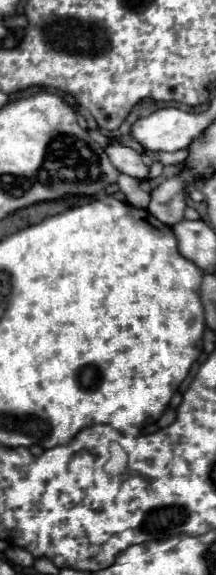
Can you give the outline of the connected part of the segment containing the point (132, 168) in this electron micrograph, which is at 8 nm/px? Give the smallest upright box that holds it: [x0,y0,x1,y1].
[106,139,148,179]

